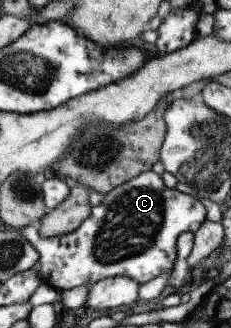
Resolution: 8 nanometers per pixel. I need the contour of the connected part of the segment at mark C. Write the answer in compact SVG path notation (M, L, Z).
M150 170L105 194L103 202L93 207L89 217L82 221L78 229L69 234L41 238L36 223L21 228L19 231L39 252L37 267L42 283L57 291L63 291L117 276L130 277L141 284L147 283L160 273L173 269L175 259L177 259L176 242L179 235L185 232L195 234L205 221L207 221L207 210L199 199L187 193L181 193L175 188L169 189L165 186L162 177Z

